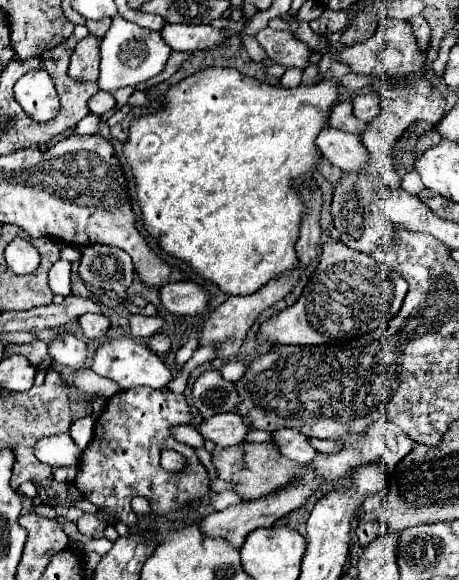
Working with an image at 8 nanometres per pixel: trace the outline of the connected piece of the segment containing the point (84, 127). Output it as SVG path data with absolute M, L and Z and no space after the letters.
M88 115L80 123L76 123L72 133L74 135L92 135L92 133L98 131L98 125L100 125L100 117L98 115Z

